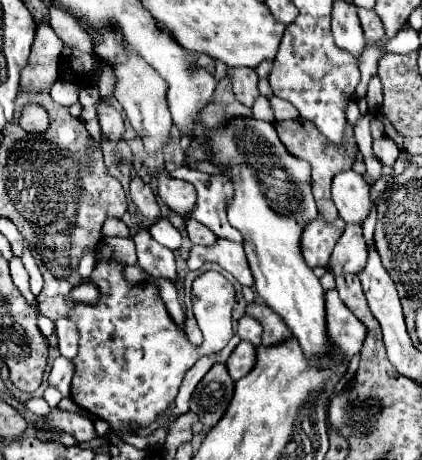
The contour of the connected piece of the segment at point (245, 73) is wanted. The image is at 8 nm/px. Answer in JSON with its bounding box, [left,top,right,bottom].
[227,67,259,107]

